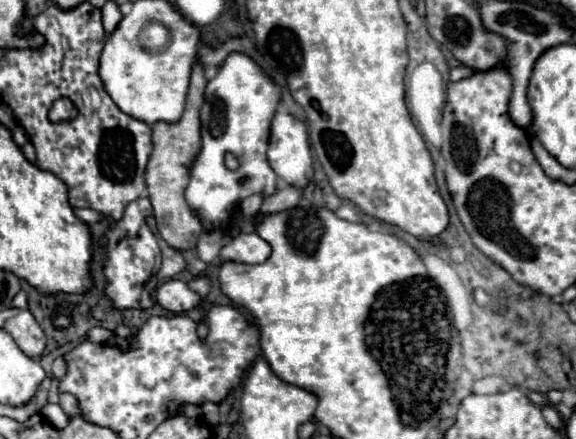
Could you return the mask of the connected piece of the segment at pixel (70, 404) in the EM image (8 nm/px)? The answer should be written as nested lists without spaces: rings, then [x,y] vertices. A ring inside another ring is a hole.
[[[62,393],[60,395],[60,407],[64,409],[64,413],[66,413],[68,419],[72,419],[72,417],[76,417],[80,413],[78,399],[74,395],[70,395],[70,393]]]

